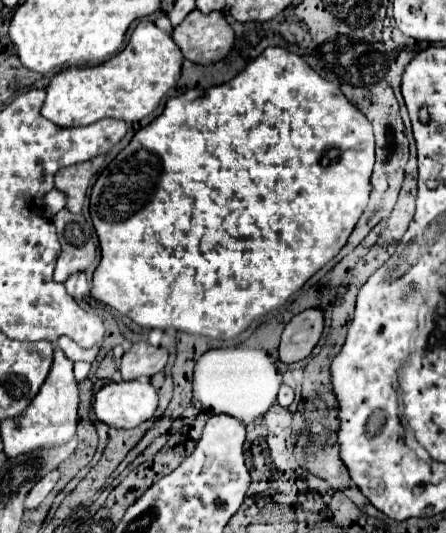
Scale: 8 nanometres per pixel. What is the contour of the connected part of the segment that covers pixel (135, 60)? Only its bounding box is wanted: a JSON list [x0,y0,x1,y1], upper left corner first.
[42,20,182,128]

